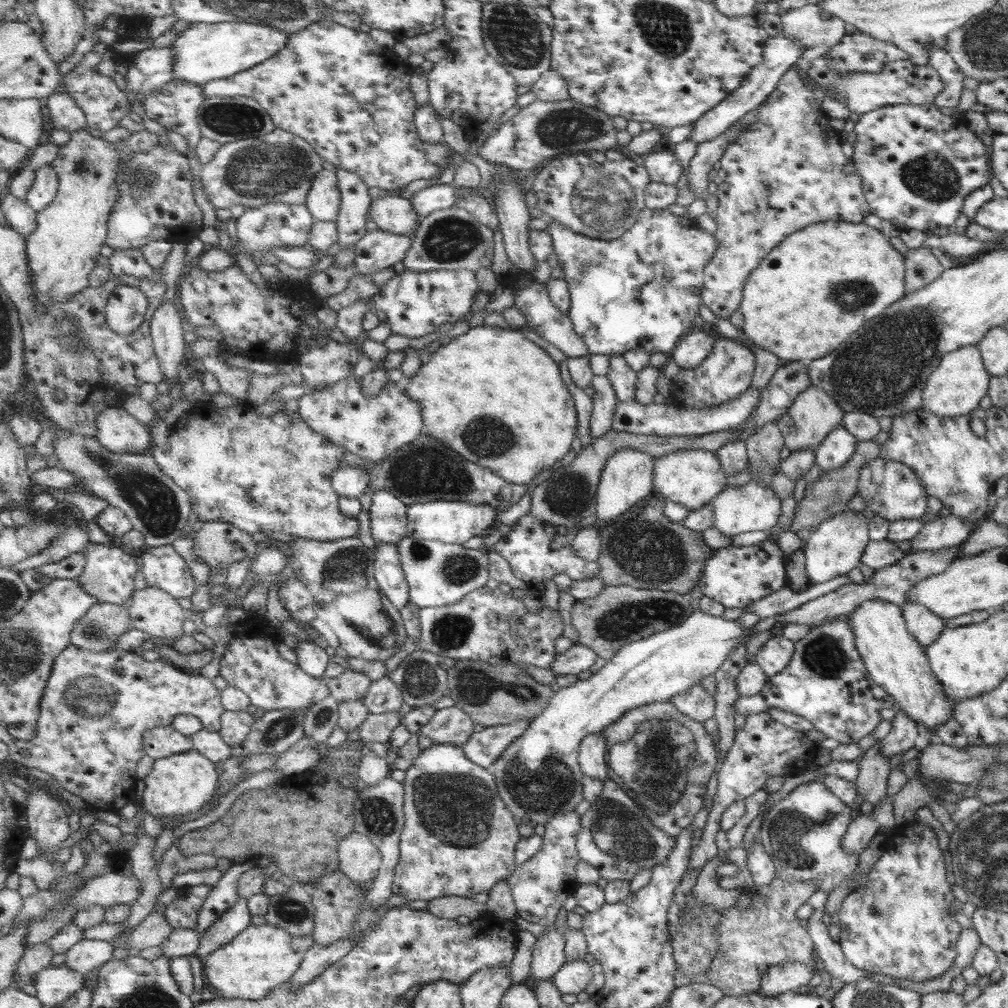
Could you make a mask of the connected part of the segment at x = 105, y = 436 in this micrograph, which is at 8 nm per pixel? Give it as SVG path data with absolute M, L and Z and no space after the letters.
M123 405L106 408L98 416L98 427L96 437L111 452L138 455L154 447L149 426L139 422Z

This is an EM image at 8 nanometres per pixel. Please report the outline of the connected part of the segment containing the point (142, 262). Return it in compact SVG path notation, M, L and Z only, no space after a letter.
M141 249L116 250L109 258L112 275L131 275L149 280L162 280L163 270L156 271L147 263Z

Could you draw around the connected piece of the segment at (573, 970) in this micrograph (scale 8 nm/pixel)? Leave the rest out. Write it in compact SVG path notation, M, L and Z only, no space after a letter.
M568 961L555 974L553 984L562 994L577 995L584 992L587 986L593 980L593 970L591 966L584 961Z

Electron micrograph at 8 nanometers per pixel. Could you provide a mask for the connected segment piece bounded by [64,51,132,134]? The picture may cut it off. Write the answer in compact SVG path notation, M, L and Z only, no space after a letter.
M89 52L77 68L65 74L64 86L68 95L85 112L88 127L94 133L102 134L113 128L119 128L119 124L123 124L123 120L127 120L127 116L131 116L132 101L128 99L127 92L123 92L123 88L119 88L119 84L116 84L115 80L96 73L95 69L99 64L101 64L101 54Z

